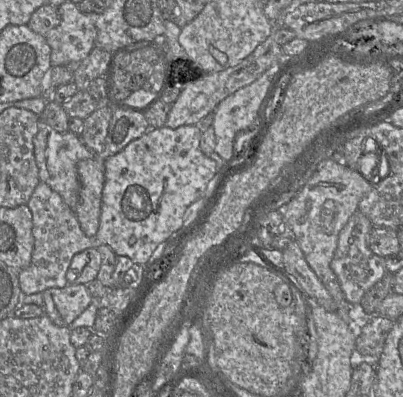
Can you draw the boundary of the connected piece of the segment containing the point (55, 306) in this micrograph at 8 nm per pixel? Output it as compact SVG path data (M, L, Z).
M68 284L64 288L50 288L42 295L45 314L59 327L69 327L94 302L84 284Z

